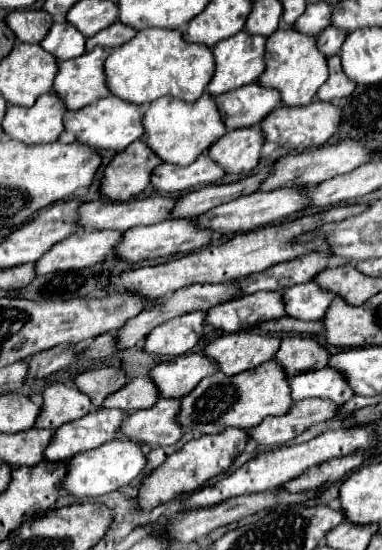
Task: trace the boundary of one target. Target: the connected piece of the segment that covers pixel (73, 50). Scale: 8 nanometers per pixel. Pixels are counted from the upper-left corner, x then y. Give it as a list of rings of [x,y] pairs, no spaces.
[[[54,23],[48,35],[42,39],[42,49],[52,53],[58,61],[74,59],[84,53],[84,37],[68,23]]]

